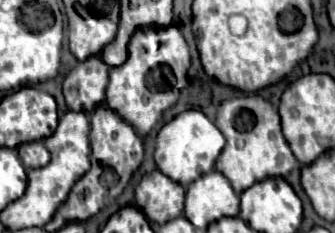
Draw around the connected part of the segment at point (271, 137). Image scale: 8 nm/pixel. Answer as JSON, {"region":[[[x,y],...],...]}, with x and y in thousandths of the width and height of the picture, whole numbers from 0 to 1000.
{"region":[[[770,403],[663,438],[651,455],[645,541],[681,601],[669,652],[657,652],[657,687],[645,687],[645,730],[681,764],[704,833],[722,833],[728,807],[746,807],[752,790],[812,755],[854,764],[860,738],[890,704],[860,635],[860,609],[848,601],[830,472],[818,472],[818,455]]]}

